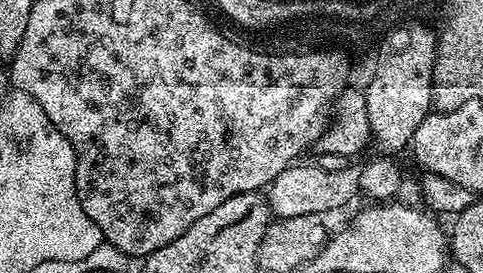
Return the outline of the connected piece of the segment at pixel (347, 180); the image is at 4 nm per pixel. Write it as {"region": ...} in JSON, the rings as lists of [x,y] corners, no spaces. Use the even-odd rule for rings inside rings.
{"region":[[[295,165],[284,169],[280,177],[273,179],[265,192],[270,210],[279,220],[305,215],[323,215],[332,209],[349,208],[349,203],[360,195],[362,167],[348,165],[344,169],[320,169],[317,165]]]}

